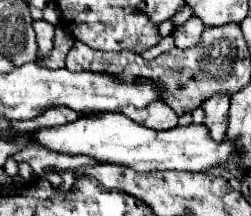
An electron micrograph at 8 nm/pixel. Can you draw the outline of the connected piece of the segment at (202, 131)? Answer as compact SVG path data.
M97 114L97 116L81 116L79 120L55 128L35 130L33 142L47 146L49 150L63 154L85 154L103 164L119 164L133 168L137 172L153 172L153 170L191 170L205 172L215 168L219 162L225 162L233 152L233 142L225 140L217 144L211 140L209 132L201 124L177 126L171 130L149 130L123 114Z

